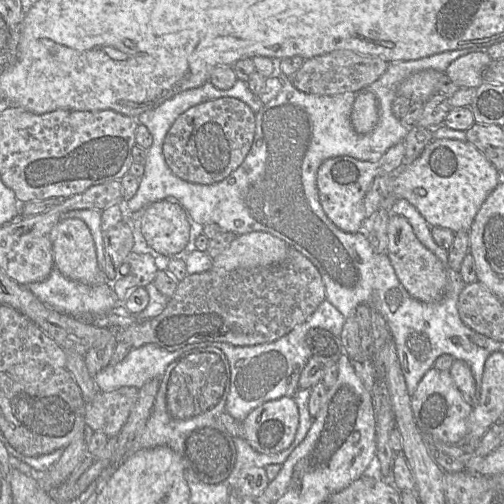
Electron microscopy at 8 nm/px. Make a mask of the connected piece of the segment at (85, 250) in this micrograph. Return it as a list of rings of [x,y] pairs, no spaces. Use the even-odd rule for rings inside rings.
[[[79,218],[60,219],[51,232],[55,268],[65,277],[87,285],[106,282],[97,262],[95,244],[87,225]]]

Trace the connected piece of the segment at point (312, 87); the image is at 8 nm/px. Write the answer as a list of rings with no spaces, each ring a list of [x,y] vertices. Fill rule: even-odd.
[[[337,50],[324,55],[305,59],[301,68],[292,76],[291,82],[298,90],[307,94],[335,96],[346,92],[366,90],[387,70],[389,62],[384,59],[362,55],[350,50]]]

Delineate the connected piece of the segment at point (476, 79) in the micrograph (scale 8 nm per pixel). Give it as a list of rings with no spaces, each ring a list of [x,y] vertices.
[[[486,51],[472,52],[454,60],[444,73],[460,87],[478,87],[491,61]]]

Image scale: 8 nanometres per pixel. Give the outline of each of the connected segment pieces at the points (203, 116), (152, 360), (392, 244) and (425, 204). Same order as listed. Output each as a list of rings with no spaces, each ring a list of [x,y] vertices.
[[[223,97],[202,102],[181,114],[169,129],[163,155],[177,177],[197,184],[214,184],[227,178],[244,161],[256,130],[256,115],[243,101]]]
[[[153,343],[144,344],[138,348],[132,348],[122,361],[114,365],[109,364],[93,379],[99,391],[102,392],[111,392],[121,387],[135,387],[139,390],[147,381],[153,378],[159,378],[161,382],[168,366],[183,352],[183,348],[168,351]]]
[[[391,215],[387,236],[387,255],[399,281],[410,296],[423,303],[441,301],[447,290],[447,270],[441,261],[417,239],[408,220],[400,215]]]
[[[439,139],[428,144],[423,153],[410,165],[393,173],[392,192],[381,202],[381,208],[391,213],[391,208],[400,199],[410,202],[431,227],[441,227],[459,231],[469,231],[474,218],[488,195],[502,180],[502,175],[490,161],[467,140]]]

